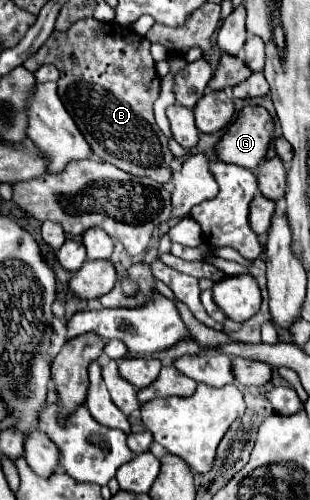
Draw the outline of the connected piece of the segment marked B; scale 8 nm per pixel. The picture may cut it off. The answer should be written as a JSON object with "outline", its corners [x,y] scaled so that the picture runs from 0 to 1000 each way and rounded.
{"outline":[[[303,34],[265,38],[245,42],[206,66],[174,62],[155,74],[155,82],[77,122],[90,142],[129,138],[142,126],[168,126],[194,142],[187,190],[206,214],[219,218],[219,226],[232,230],[232,238],[245,242],[265,270],[297,290],[310,314],[374,330],[406,346],[432,346],[452,354],[471,350],[516,366],[548,362],[555,354],[548,326],[561,310],[548,306],[542,282],[516,262],[516,254],[503,250],[490,226],[490,210],[510,198],[510,182],[516,182],[516,154],[497,138],[497,118],[484,110],[484,82],[471,82],[471,74],[452,74],[419,54],[394,54],[381,46],[329,46]]]}

